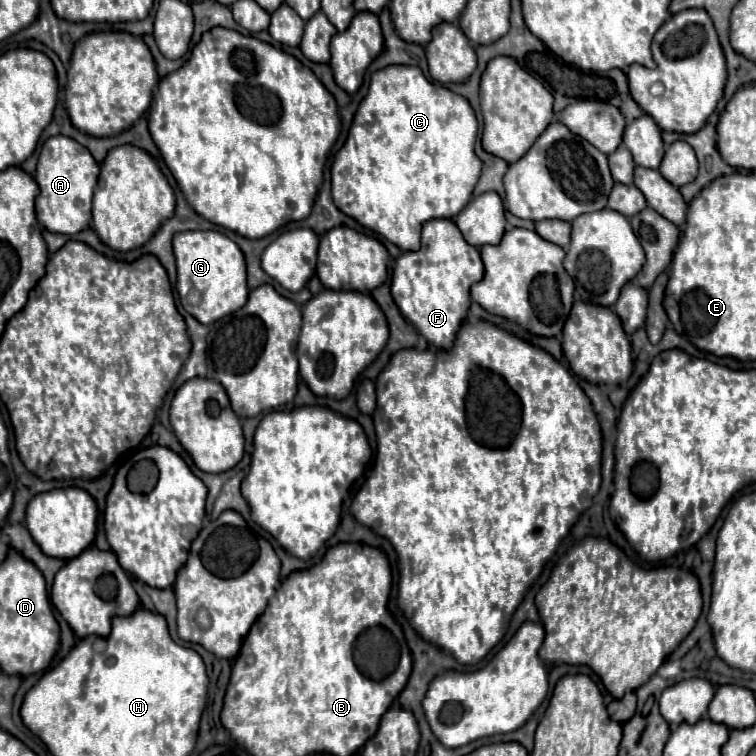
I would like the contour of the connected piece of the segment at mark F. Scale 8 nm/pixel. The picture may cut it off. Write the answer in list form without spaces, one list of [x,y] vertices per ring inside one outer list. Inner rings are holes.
[[[431,219],[423,225],[421,233],[421,249],[419,251],[405,251],[397,257],[391,273],[391,295],[397,307],[401,309],[403,317],[437,349],[449,349],[453,345],[453,337],[467,317],[471,297],[469,297],[469,287],[483,277],[483,261],[481,253],[477,247],[469,245],[457,225],[451,219]]]

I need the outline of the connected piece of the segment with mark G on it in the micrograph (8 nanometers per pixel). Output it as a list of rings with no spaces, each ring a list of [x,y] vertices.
[[[181,231],[173,237],[177,257],[177,293],[181,305],[203,325],[209,325],[237,309],[247,301],[245,257],[237,243],[221,231]]]

